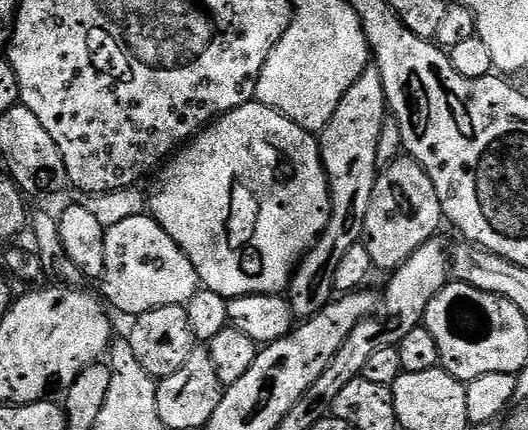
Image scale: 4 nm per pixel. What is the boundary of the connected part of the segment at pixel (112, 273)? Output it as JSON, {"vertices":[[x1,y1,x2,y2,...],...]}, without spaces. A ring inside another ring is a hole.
{"vertices":[[149,214,129,216,124,222,116,222,116,226,106,229,104,274,100,277,100,284,101,299,115,313,123,312,127,318,160,306,185,306,200,287,196,270,184,250,180,250,180,246]]}

